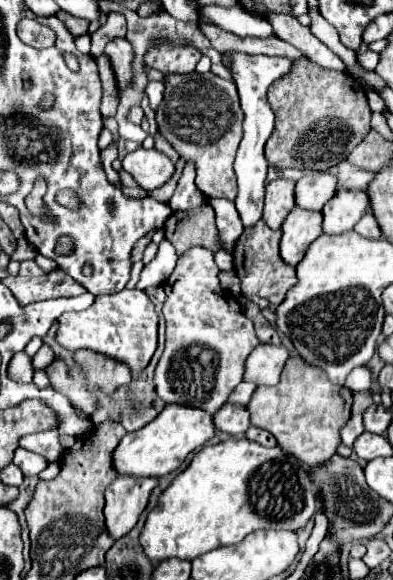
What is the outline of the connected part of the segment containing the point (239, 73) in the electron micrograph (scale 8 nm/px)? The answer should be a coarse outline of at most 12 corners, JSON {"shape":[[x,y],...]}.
{"shape":[[231,55],[243,139],[235,157],[243,227],[261,219],[273,131],[267,87],[291,59]]}

